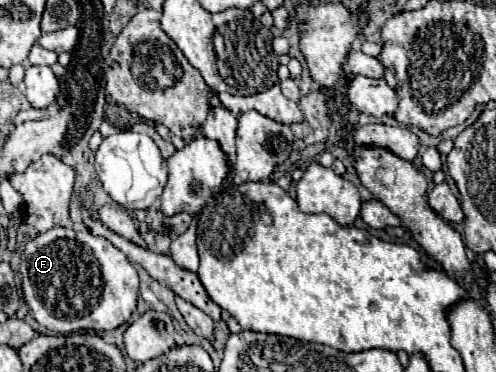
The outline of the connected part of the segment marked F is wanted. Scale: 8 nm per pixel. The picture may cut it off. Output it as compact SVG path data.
M53 227L47 233L37 235L25 243L21 255L19 277L23 287L23 297L29 307L29 313L49 331L59 335L71 335L79 331L105 333L113 331L123 323L129 323L139 295L139 277L131 261L123 251L111 245L105 237L97 237L89 231L73 231L63 227Z

